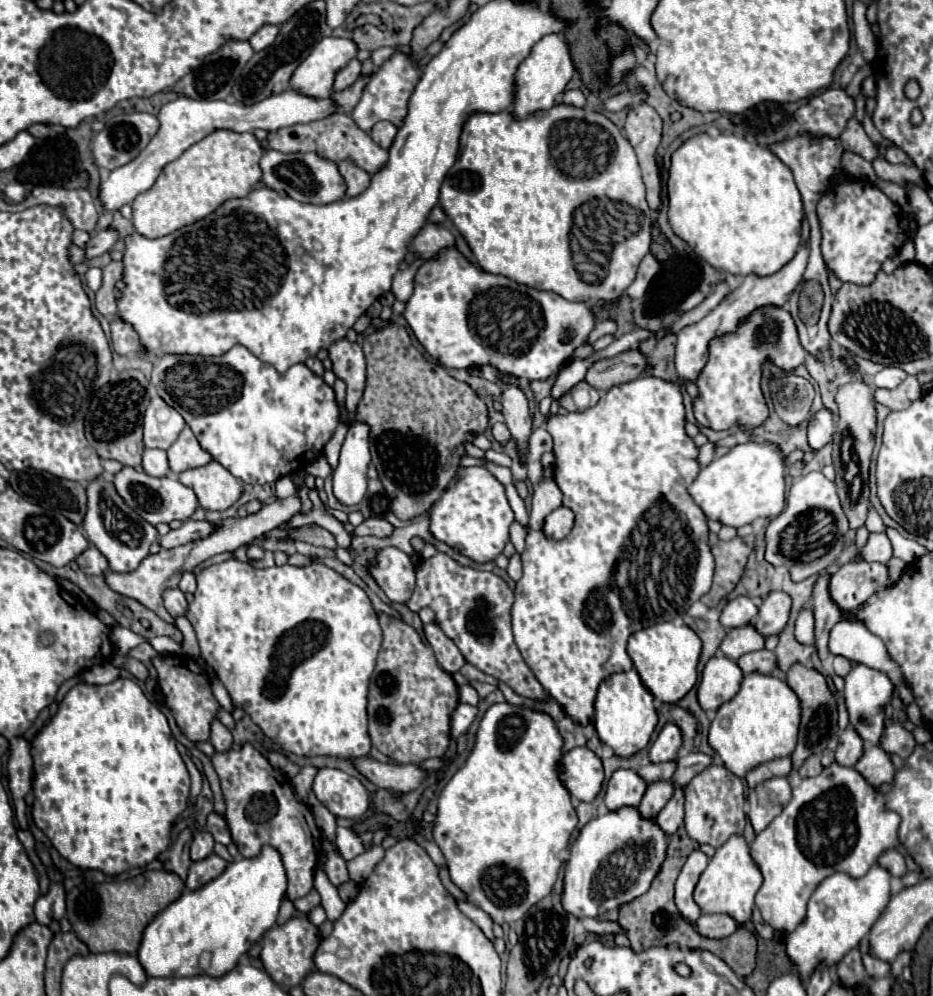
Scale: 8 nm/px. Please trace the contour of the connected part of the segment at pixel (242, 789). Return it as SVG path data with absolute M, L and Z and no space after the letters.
M243 743L239 749L215 753L211 763L221 781L227 803L225 819L239 853L247 859L253 859L261 853L261 847L275 847L287 871L285 899L293 901L307 895L313 887L311 869L315 867L317 855L321 851L323 835L315 825L309 807L295 799L289 779L281 771L273 769L261 751L257 751L251 743Z

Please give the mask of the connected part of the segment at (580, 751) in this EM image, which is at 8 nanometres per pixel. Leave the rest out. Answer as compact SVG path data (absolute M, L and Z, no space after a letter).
M575 747L563 753L559 761L559 779L577 801L593 801L603 787L601 759L587 747Z

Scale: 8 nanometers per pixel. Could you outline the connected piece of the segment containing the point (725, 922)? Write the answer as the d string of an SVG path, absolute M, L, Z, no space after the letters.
M701 915L699 919L689 921L689 925L705 939L723 939L739 929L727 915Z

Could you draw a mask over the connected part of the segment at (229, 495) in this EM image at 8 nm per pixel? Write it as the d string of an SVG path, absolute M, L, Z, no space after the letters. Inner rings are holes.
M211 461L197 469L187 469L179 473L179 481L193 489L197 495L199 507L207 511L225 511L231 507L243 493L241 481L235 479L223 465Z

